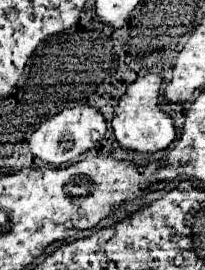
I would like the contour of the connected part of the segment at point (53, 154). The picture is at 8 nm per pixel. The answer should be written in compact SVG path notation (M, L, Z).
M73 106L73 108L61 110L57 116L45 120L31 134L29 148L43 162L53 164L53 166L63 166L63 164L73 162L79 154L91 150L99 140L103 140L105 130L107 130L107 122L97 108L93 108L93 106Z

